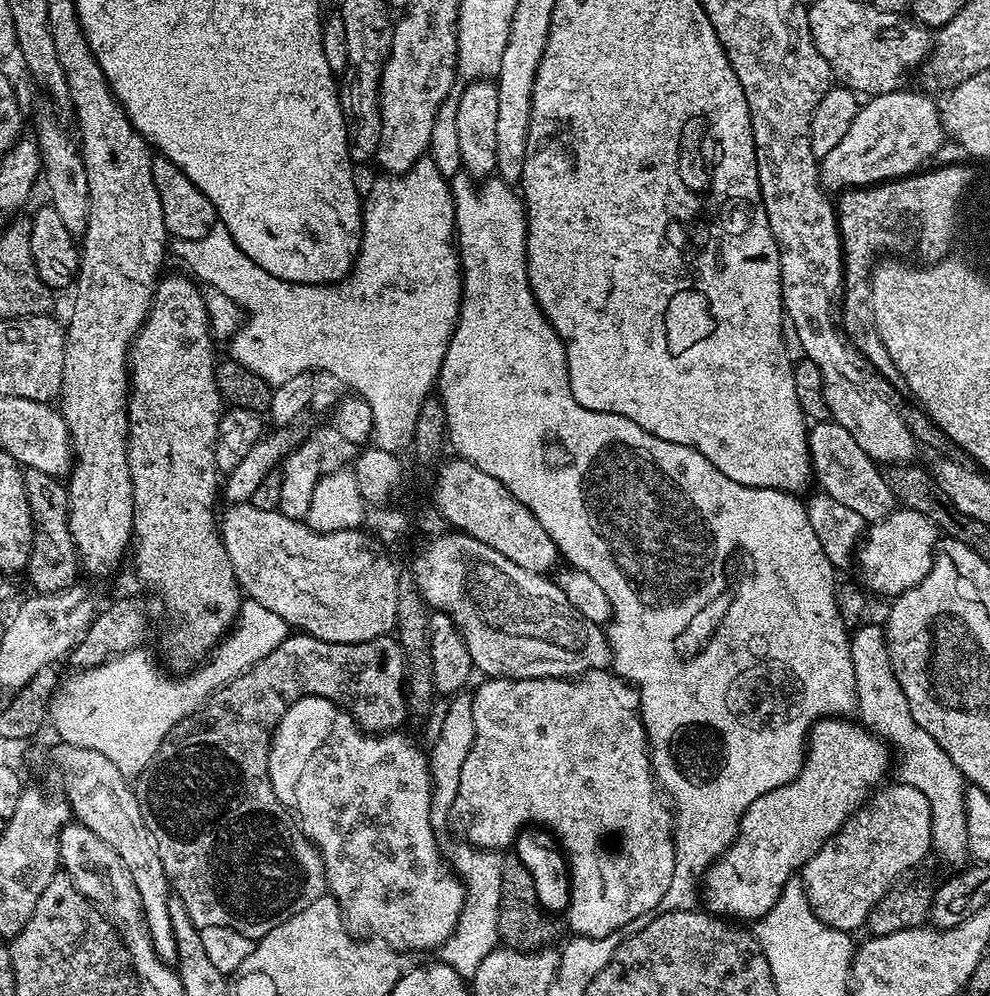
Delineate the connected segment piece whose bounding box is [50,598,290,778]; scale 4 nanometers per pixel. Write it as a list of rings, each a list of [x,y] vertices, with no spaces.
[[[248,598],[240,605],[240,614],[236,617],[236,623],[231,632],[224,637],[214,648],[211,649],[210,655],[203,661],[204,664],[197,672],[192,672],[189,676],[167,676],[158,665],[152,661],[152,656],[148,652],[144,652],[143,647],[138,647],[132,651],[134,658],[121,658],[118,656],[118,662],[107,660],[104,664],[99,664],[93,668],[85,668],[77,671],[73,678],[70,678],[70,688],[66,687],[63,683],[57,687],[56,697],[50,700],[50,724],[56,727],[56,732],[60,735],[59,739],[66,744],[73,744],[79,748],[85,748],[86,750],[98,750],[98,754],[104,754],[106,758],[110,758],[110,762],[114,762],[114,766],[118,766],[118,770],[125,778],[135,778],[140,775],[140,771],[145,768],[147,764],[154,758],[154,754],[159,750],[166,737],[172,732],[174,726],[178,726],[178,722],[188,719],[193,716],[199,708],[204,707],[208,703],[211,696],[217,695],[221,688],[225,688],[232,681],[238,679],[238,677],[249,672],[258,662],[262,662],[262,658],[266,658],[266,654],[270,654],[270,650],[278,650],[278,646],[282,646],[282,642],[290,634],[290,626],[278,614],[274,614],[274,610],[266,610],[266,606],[262,606],[254,599]]]

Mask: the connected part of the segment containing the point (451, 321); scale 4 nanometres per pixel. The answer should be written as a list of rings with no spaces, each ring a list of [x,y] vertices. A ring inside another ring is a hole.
[[[422,158],[412,167],[409,172],[389,175],[388,180],[380,180],[372,189],[366,192],[366,203],[362,208],[364,218],[364,233],[360,236],[360,252],[356,256],[356,263],[352,265],[352,271],[337,284],[295,284],[286,282],[282,278],[276,278],[262,266],[258,266],[243,252],[236,244],[236,239],[231,236],[227,228],[217,226],[210,230],[210,234],[200,240],[176,240],[174,252],[177,252],[186,263],[192,267],[191,275],[197,281],[203,282],[211,288],[222,290],[238,306],[244,309],[246,319],[241,324],[239,331],[230,341],[231,359],[237,360],[246,370],[254,370],[258,378],[262,378],[267,384],[277,386],[284,382],[289,382],[290,378],[299,375],[315,373],[315,368],[321,368],[324,372],[329,372],[336,380],[341,380],[346,387],[360,399],[365,400],[372,411],[372,436],[375,447],[387,452],[399,453],[400,448],[407,449],[412,442],[414,426],[418,422],[418,410],[424,400],[429,399],[428,392],[437,387],[440,378],[440,367],[446,358],[448,343],[452,337],[452,331],[456,329],[456,319],[460,316],[460,297],[462,295],[462,273],[460,271],[460,254],[456,246],[456,211],[452,201],[452,190],[449,177],[440,173],[438,166],[431,158]]]

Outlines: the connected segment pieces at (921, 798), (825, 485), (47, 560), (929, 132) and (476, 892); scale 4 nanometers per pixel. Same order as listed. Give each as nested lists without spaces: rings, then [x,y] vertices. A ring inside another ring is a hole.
[[[899,782],[883,788],[873,791],[864,805],[822,845],[814,858],[804,863],[802,869],[804,892],[808,895],[814,914],[824,924],[829,924],[840,932],[852,934],[855,933],[855,928],[863,929],[878,898],[886,894],[888,887],[901,874],[913,871],[919,865],[916,863],[927,854],[928,848],[933,847],[932,807],[926,794],[922,794],[922,790],[914,790],[914,786]]]
[[[816,422],[808,434],[808,449],[812,455],[812,471],[819,487],[827,492],[834,502],[850,506],[850,510],[862,514],[865,522],[884,520],[897,507],[898,501],[892,493],[881,465],[871,460],[858,446],[858,442],[847,430],[835,422]]]
[[[24,468],[24,485],[26,498],[30,502],[32,511],[32,525],[34,538],[32,539],[32,553],[28,559],[26,576],[32,579],[37,593],[61,592],[77,583],[81,575],[82,565],[76,554],[76,543],[70,534],[68,521],[68,489],[57,477],[42,474],[42,470]]]
[[[883,92],[881,96],[871,97],[867,102],[861,103],[856,110],[854,122],[850,122],[850,130],[819,161],[820,183],[829,193],[836,194],[841,190],[851,190],[857,186],[871,186],[885,180],[894,180],[902,176],[911,176],[917,170],[923,169],[928,160],[946,141],[944,123],[940,120],[940,109],[937,101],[931,95],[920,92]]]
[[[457,694],[451,697],[448,700],[446,718],[442,721],[442,730],[438,730],[438,738],[431,741],[428,756],[428,767],[432,773],[430,826],[434,830],[434,838],[438,842],[441,854],[464,884],[462,914],[450,938],[446,938],[446,942],[440,944],[438,960],[465,978],[471,978],[478,970],[478,966],[482,966],[482,958],[486,958],[486,954],[490,954],[498,947],[499,898],[506,865],[504,860],[500,861],[499,851],[485,850],[471,843],[463,844],[458,837],[452,836],[452,824],[448,821],[452,816],[452,807],[457,807],[460,799],[462,766],[466,763],[466,754],[470,754],[474,746],[475,737],[472,696]]]

